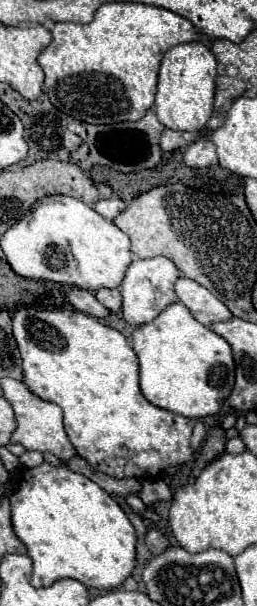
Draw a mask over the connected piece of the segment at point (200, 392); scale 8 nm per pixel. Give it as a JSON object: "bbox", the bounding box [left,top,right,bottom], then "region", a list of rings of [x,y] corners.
{"bbox":[131,302,235,420],"region":[[[181,302],[167,306],[153,322],[135,328],[131,346],[141,364],[141,392],[159,408],[197,420],[219,412],[233,390],[235,362],[229,342],[197,322]]]}

